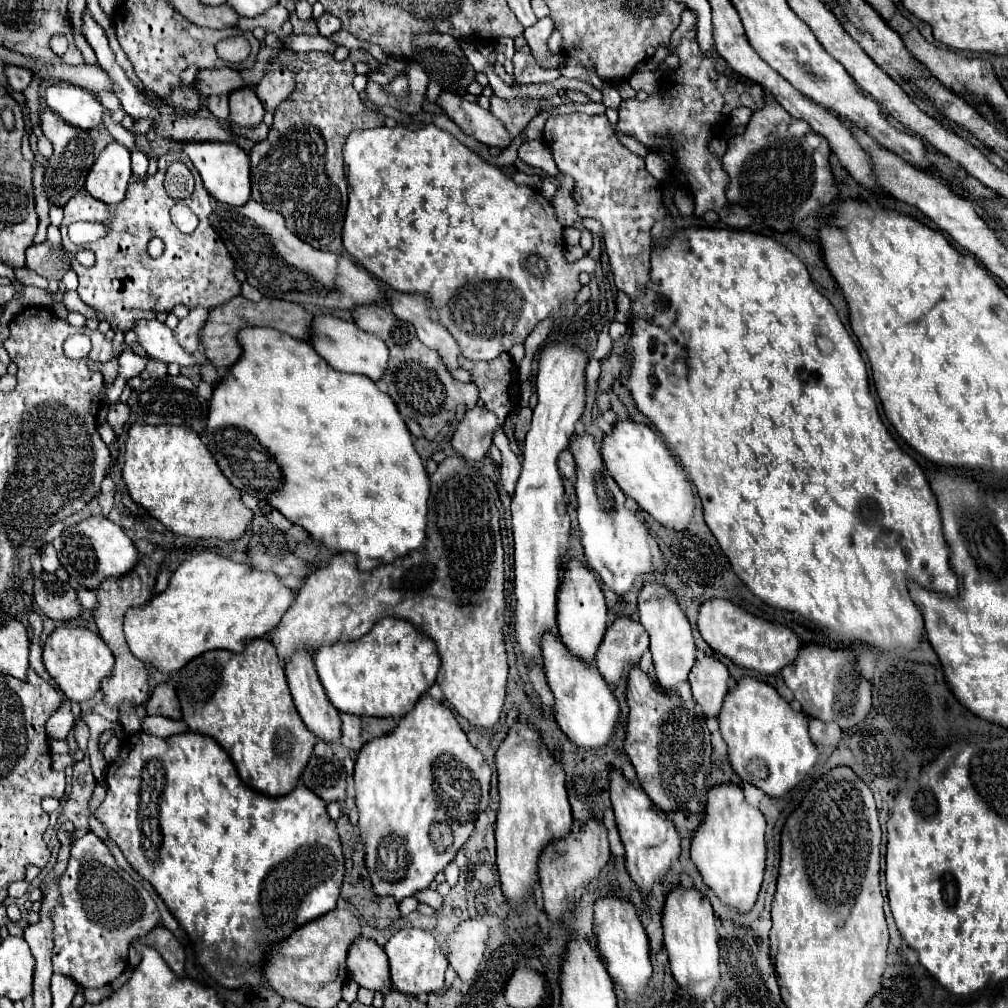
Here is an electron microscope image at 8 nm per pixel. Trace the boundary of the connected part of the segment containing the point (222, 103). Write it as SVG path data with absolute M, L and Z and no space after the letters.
M210 95L206 101L206 107L218 121L228 119L228 97L226 95Z

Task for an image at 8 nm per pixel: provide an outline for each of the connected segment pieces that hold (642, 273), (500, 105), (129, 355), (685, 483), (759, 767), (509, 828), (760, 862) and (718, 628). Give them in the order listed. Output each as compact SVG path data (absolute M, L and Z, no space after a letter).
M568 113L548 117L544 141L550 147L558 169L576 181L580 195L576 211L580 217L598 219L604 227L604 245L610 257L616 287L632 299L640 293L638 285L648 281L652 237L650 229L658 219L664 219L660 183L646 171L644 159L626 149L614 135L608 117Z
M492 97L490 99L490 111L494 113L494 117L498 117L506 131L510 133L510 139L518 137L522 133L522 129L526 129L528 121L538 115L540 107L538 107L538 99L500 99L500 97Z
M128 349L128 351L120 353L118 361L120 361L120 371L118 373L128 381L128 379L132 379L132 377L142 373L142 369L146 367L146 361L150 361L150 357L148 355L142 357L142 355L134 353L132 349Z
M616 421L612 431L602 439L602 459L610 477L618 487L632 497L640 509L650 513L658 523L668 529L686 529L694 511L692 485L682 469L682 465L668 451L666 443L658 437L654 429L636 421Z
M744 675L736 681L736 687L730 689L724 697L718 721L722 739L728 745L728 759L732 769L742 777L742 781L760 787L770 797L782 797L792 787L796 787L810 773L810 769L818 759L816 745L808 735L808 717L804 717L802 711L794 711L792 705L784 697L780 697L772 685L756 677Z
M514 723L496 751L500 809L496 819L496 867L502 891L516 907L536 885L538 857L546 843L566 837L572 829L572 811L566 793L566 773L548 751L538 727Z
M720 783L708 791L704 821L694 831L690 853L704 883L720 897L720 901L738 911L748 911L756 903L762 885L766 861L764 831L764 815L758 807L746 803L740 785Z
M708 599L702 603L698 615L698 629L704 641L716 653L732 659L740 667L762 675L776 675L778 671L782 671L796 659L800 649L800 639L792 629L754 617L746 609L722 599Z

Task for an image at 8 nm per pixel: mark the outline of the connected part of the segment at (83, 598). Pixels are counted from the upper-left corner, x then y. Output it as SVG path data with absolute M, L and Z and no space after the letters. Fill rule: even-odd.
M78 587L76 593L78 593L78 603L80 603L84 609L94 609L94 607L96 607L96 595L94 595L92 589L82 589L82 587Z

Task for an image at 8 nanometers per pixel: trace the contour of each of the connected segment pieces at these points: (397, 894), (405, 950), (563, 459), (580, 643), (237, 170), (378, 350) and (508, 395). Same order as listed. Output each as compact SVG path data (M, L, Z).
M424 693L418 699L418 705L406 717L400 717L400 721L396 723L396 727L390 733L386 733L382 737L376 737L374 741L368 741L368 743L362 745L362 749L358 753L358 759L356 759L356 767L354 767L356 807L358 807L358 815L360 815L358 827L360 827L360 837L362 837L362 843L364 843L364 849L366 849L366 867L368 867L368 873L370 873L370 881L372 881L372 887L374 887L374 891L378 895L392 895L396 901L400 901L404 897L414 895L416 891L428 889L428 885L434 881L434 875L438 871L442 871L454 859L458 849L468 841L468 837L470 837L470 833L474 829L478 813L482 813L488 807L490 775L492 775L492 771L490 771L488 763L484 761L482 753L476 747L472 747L466 733L458 725L454 713L444 703L432 699L428 693Z
M402 929L394 933L388 943L384 945L384 951L388 955L388 967L390 967L390 979L392 987L396 991L402 991L406 995L422 995L422 993L436 993L444 987L444 971L448 967L448 959L438 947L436 939L422 929Z
M564 449L558 457L558 467L562 471L564 477L568 477L570 481L576 481L576 463L574 463L574 457L570 453L570 449Z
M568 559L562 585L558 587L558 631L564 645L582 661L594 661L594 655L606 631L606 621L608 607L604 601L604 593L600 589L600 581L580 561Z
M194 141L184 145L182 151L190 157L194 167L202 175L204 187L216 201L222 201L228 205L244 205L250 199L250 159L246 151L240 149L236 143Z
M316 315L310 327L310 343L322 355L322 359L326 359L338 371L360 373L370 377L372 381L378 381L384 375L388 363L388 347L384 345L382 339L358 329L350 321L332 315Z
M502 353L496 359L482 363L470 361L460 355L458 363L472 375L472 383L478 387L478 397L482 399L486 409L496 413L502 421L506 421L506 417L518 409L518 367L508 353Z

